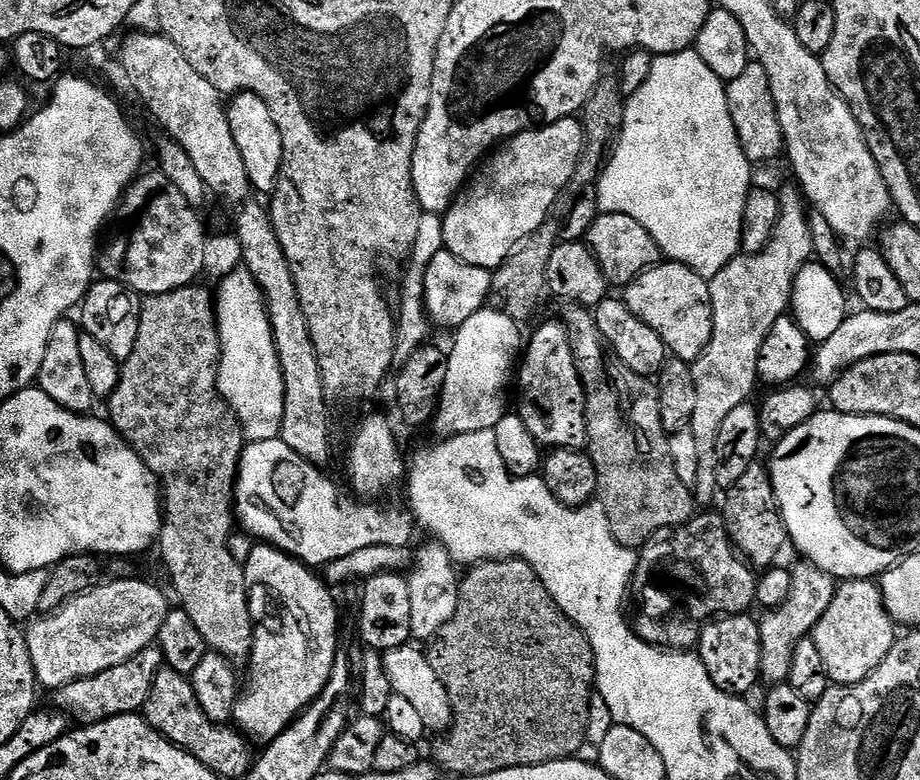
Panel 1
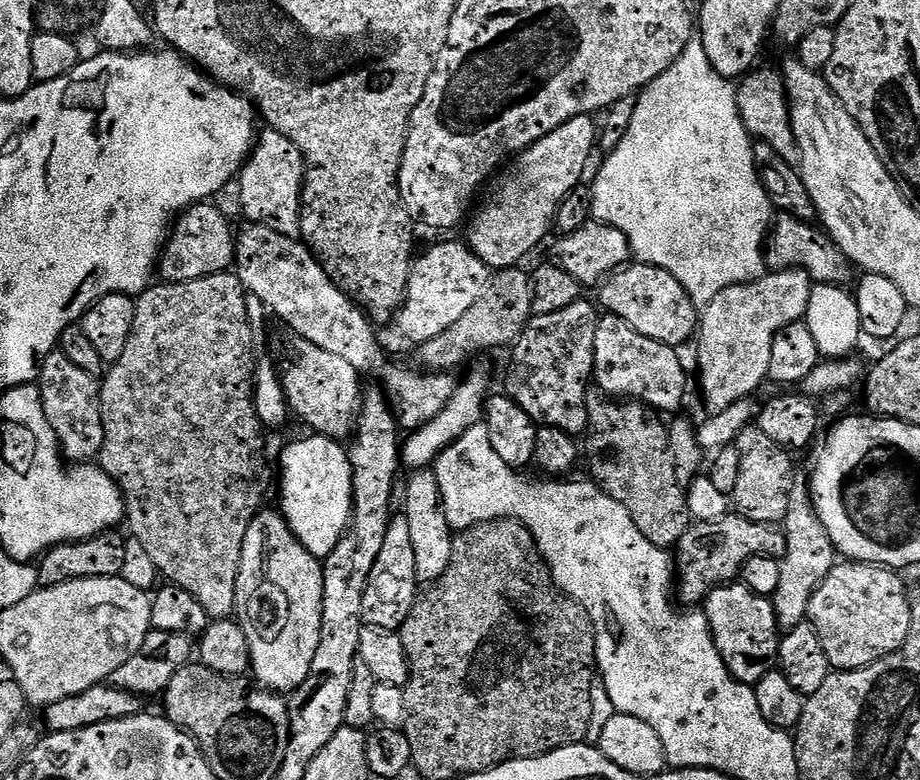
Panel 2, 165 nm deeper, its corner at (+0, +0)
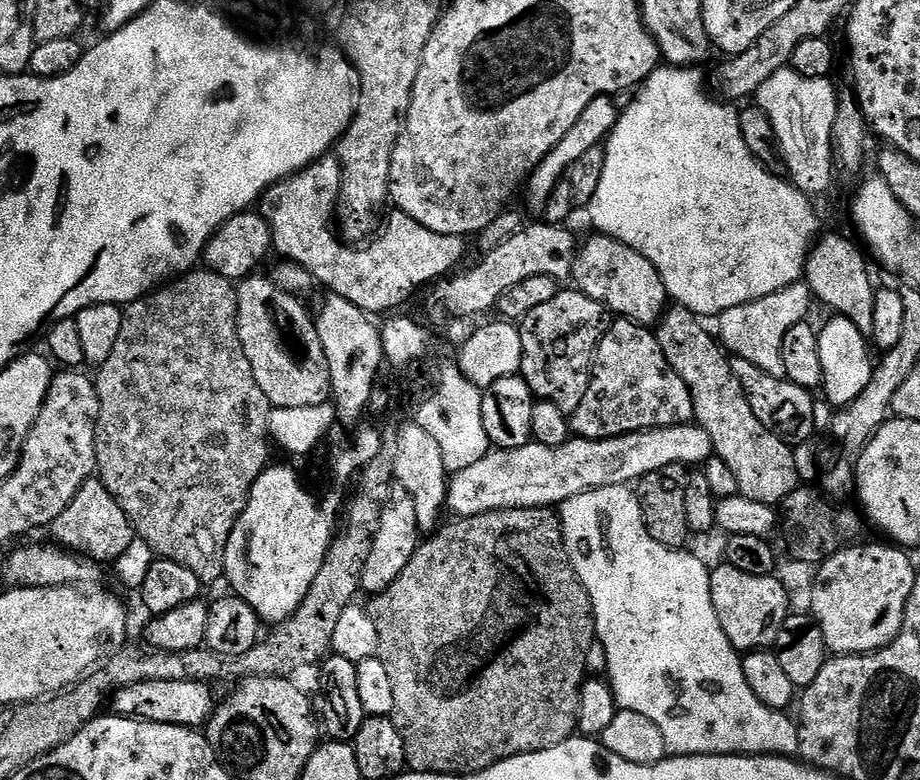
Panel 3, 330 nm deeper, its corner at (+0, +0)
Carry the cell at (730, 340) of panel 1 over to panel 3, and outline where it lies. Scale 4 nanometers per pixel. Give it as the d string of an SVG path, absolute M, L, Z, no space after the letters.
M803 282L791 284L774 294L766 294L766 298L758 298L723 312L718 317L718 339L735 359L754 362L758 370L766 370L766 374L771 376L783 377L782 338L786 338L790 326L798 326L809 319L808 307L811 304L814 304L814 297L808 285Z

